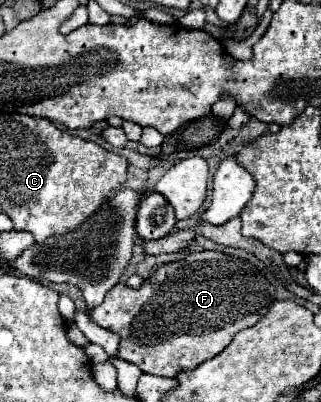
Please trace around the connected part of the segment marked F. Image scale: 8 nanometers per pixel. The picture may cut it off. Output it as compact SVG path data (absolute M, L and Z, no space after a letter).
M202 251L188 253L184 261L156 267L152 277L146 279L138 291L118 283L106 295L102 305L88 309L88 315L100 327L110 329L122 337L118 349L120 359L138 365L150 375L176 377L180 371L196 369L200 363L216 357L230 345L232 337L238 331L258 323L258 319L270 309L270 303L274 303L274 287L254 265L226 253Z

